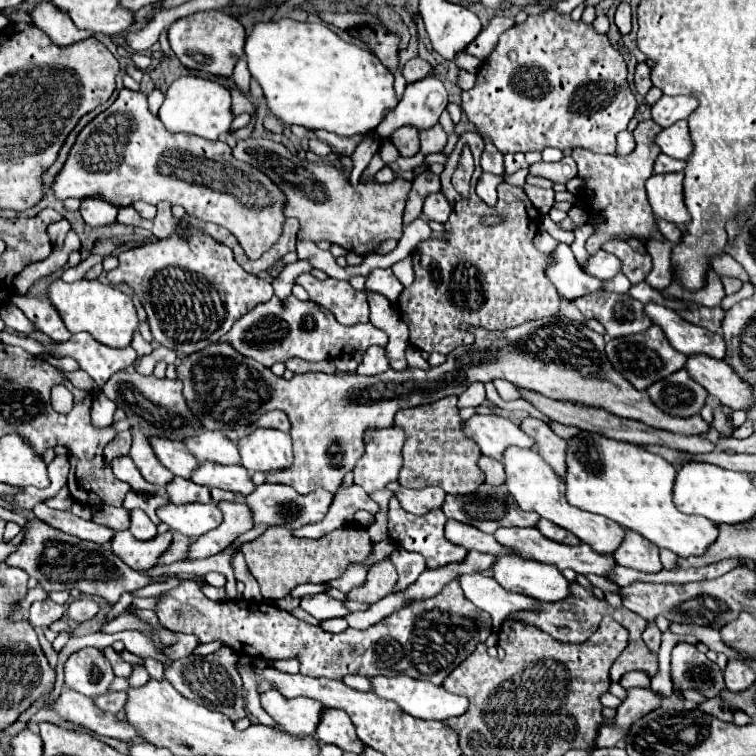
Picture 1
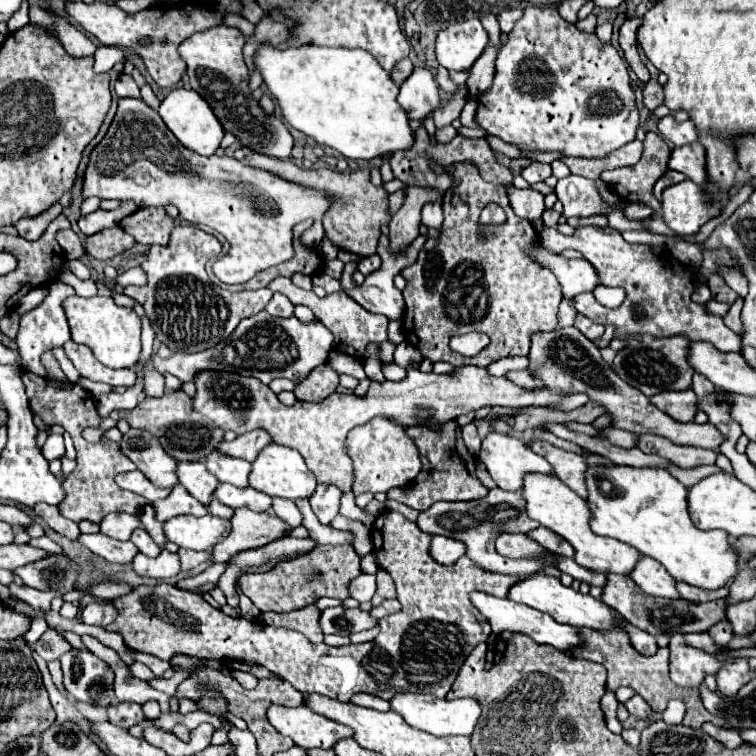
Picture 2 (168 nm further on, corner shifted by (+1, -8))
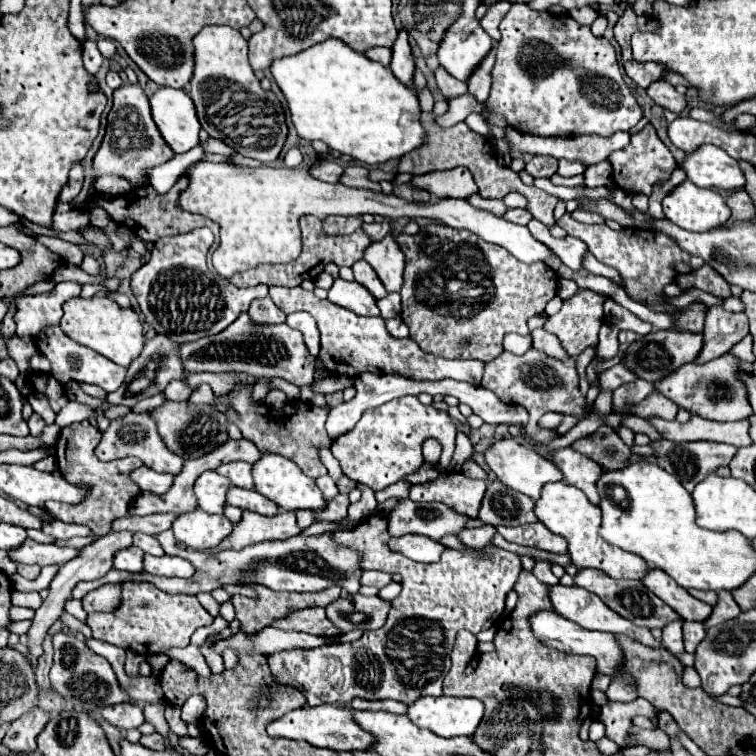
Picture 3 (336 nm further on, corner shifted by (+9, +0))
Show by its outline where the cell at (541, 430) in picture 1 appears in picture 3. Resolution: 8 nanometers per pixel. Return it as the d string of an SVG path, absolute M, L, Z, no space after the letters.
M562 447L552 451L550 461L562 471L566 483L584 491L588 501L598 505L600 497L596 493L596 479L602 475L604 469L596 461L588 459L586 455L580 455L572 447Z

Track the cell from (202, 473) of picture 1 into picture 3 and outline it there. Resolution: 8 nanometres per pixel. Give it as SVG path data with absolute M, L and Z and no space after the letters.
M232 485L226 493L226 501L234 507L256 511L262 515L276 515L278 513L278 505L272 503L270 499L264 499L264 495L260 495L254 489L242 489L242 487Z

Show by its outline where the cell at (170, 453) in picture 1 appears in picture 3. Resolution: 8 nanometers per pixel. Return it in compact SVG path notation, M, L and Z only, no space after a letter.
M204 471L194 483L194 495L198 499L198 507L206 513L222 513L226 503L226 491L230 483L224 475L216 471Z

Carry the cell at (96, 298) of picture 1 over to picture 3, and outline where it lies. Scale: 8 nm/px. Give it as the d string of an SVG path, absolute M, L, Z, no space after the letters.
M94 295L90 299L84 299L84 297L68 299L64 303L64 317L60 321L60 327L72 341L108 357L110 361L122 367L128 367L130 361L140 353L140 347L144 345L138 313L134 309L120 307L114 299L106 295L104 297Z

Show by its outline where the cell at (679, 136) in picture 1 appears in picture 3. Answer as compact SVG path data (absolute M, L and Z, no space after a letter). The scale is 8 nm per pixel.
M700 145L696 151L686 153L680 169L700 187L732 191L744 187L746 183L738 161L716 145Z

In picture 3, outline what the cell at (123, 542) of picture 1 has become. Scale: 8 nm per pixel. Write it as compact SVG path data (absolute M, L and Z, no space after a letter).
M144 555L144 571L152 575L164 575L164 577L192 577L194 567L174 555L162 555L162 557L152 557Z

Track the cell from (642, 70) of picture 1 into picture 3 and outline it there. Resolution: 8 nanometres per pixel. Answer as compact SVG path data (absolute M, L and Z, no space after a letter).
M662 79L656 81L656 83L652 83L646 91L648 91L650 99L652 99L654 103L658 103L660 107L666 107L666 109L670 109L670 111L674 111L674 113L680 113L680 111L686 109L686 99L684 99L684 95L676 93L676 89L674 89L670 83L662 81Z

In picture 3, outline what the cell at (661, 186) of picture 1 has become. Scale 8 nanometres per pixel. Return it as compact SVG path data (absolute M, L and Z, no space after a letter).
M688 179L662 199L662 209L666 219L686 231L708 231L730 217L730 209L718 191L698 187Z

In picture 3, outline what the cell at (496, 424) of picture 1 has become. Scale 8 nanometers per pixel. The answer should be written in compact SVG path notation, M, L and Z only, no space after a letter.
M512 437L510 439L498 439L496 443L488 445L484 449L484 459L486 459L486 465L496 475L498 481L502 481L506 487L510 487L514 491L520 491L520 493L524 493L524 495L528 495L532 499L536 499L536 495L540 495L540 487L544 483L562 481L564 479L560 469L552 461L540 457L534 449L522 445L520 441L516 441Z

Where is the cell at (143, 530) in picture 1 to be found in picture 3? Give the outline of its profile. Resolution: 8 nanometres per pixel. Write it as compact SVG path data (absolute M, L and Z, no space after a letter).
M134 533L134 545L140 547L144 553L150 553L150 555L164 555L160 543L152 537L152 535L144 535L144 533Z

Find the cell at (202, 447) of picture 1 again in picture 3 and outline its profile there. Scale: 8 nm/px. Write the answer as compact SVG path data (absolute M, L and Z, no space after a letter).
M234 461L234 463L224 463L216 469L220 475L228 477L232 485L236 487L244 487L244 489L252 489L252 465L244 463L244 461Z

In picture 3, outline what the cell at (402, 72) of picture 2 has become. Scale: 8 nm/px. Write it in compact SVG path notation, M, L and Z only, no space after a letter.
M376 47L376 49L368 51L366 55L372 57L374 61L378 61L378 63L390 67L390 61L392 61L392 49L388 49L388 47Z

